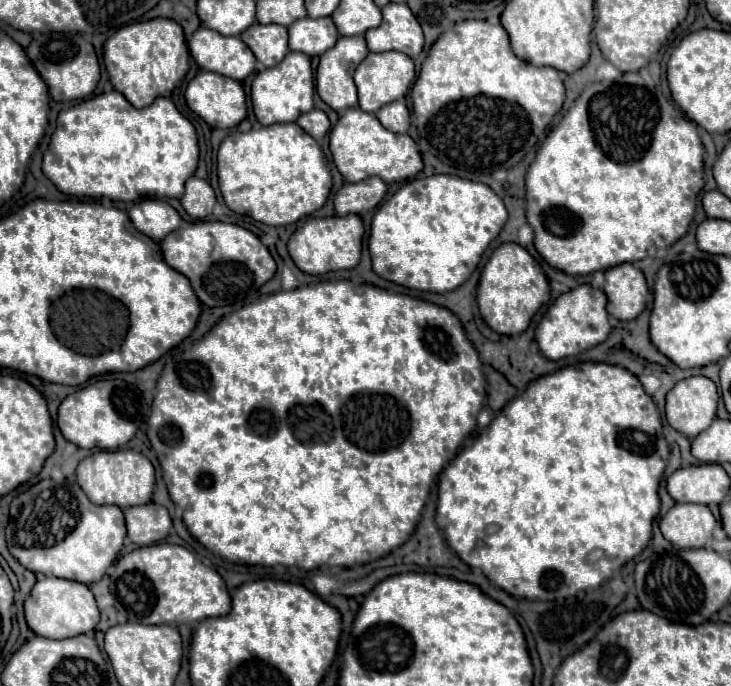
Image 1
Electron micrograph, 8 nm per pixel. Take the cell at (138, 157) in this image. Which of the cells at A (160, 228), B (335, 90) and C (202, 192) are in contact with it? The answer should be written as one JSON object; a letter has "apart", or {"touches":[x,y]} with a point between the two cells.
{"A":{"touches":[149,197]},"B":"apart","C":{"touches":[184,186]}}

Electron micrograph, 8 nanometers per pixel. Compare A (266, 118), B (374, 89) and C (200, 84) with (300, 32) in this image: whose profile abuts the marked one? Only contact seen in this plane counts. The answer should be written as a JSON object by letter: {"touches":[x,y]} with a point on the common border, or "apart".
{"A":{"touches":[300,52]},"B":"apart","C":"apart"}

